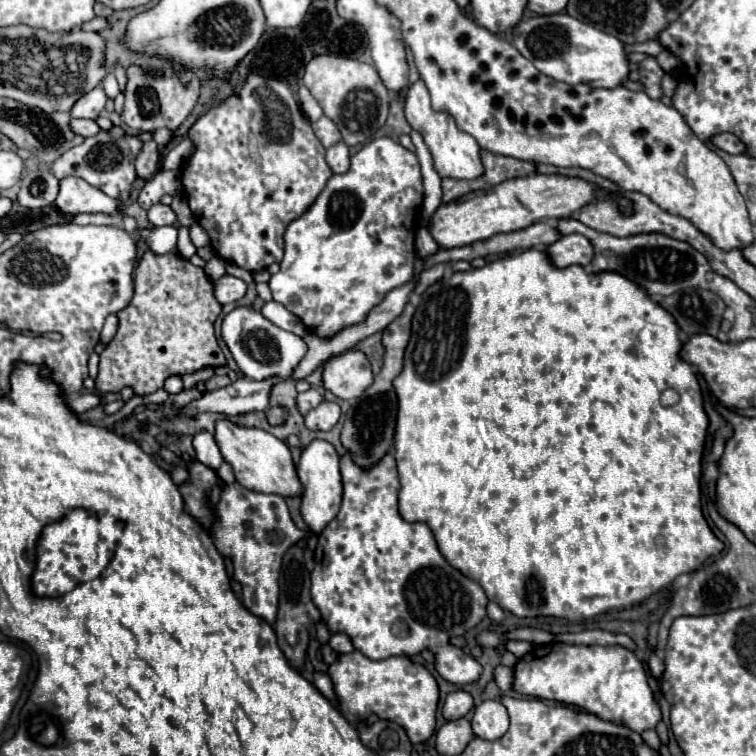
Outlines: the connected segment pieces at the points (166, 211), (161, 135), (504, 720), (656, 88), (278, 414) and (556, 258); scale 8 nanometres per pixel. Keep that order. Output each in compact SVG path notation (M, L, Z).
M157 203L157 205L153 205L147 211L147 215L149 215L151 225L155 225L155 227L161 227L161 225L177 225L177 215L175 215L175 211L169 205Z
M161 127L161 129L157 129L157 131L153 133L153 139L157 141L157 147L159 147L159 153L161 153L161 155L165 153L165 147L167 147L171 135L173 135L173 133L171 133L171 129L167 129L167 127Z
M497 699L483 701L475 709L471 725L473 725L473 733L481 739L487 739L487 741L501 739L509 729L507 709Z
M647 57L641 63L641 81L645 85L645 93L651 99L661 99L663 97L663 87L661 87L663 77L665 77L665 71L659 67L655 57Z
M273 405L265 411L265 417L267 417L269 425L283 425L287 419L287 409L281 405Z
M563 235L545 251L553 261L553 265L557 267L569 265L589 267L589 263L593 261L593 243L589 243L589 239L585 239L583 235Z

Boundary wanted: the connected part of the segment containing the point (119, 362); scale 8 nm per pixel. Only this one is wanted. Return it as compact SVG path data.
M147 251L135 269L135 295L129 305L117 313L119 331L99 355L101 361L97 375L97 391L121 391L125 385L131 385L137 395L147 395L161 389L163 381L169 375L185 375L201 367L223 365L225 357L213 333L213 323L219 313L221 305L215 299L213 283L203 273L203 269L179 257L177 251L171 251L169 255L153 255L151 251Z

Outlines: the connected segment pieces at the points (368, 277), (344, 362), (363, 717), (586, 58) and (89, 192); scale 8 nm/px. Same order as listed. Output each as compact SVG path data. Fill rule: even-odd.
M389 137L365 143L351 157L349 171L333 175L315 203L287 227L281 269L269 279L273 301L283 303L287 311L297 315L319 337L331 337L363 321L391 289L399 287L399 283L409 283L415 275L415 229L421 203L423 181L415 153Z
M347 351L323 365L323 385L335 397L355 399L373 383L371 365L361 351Z
M353 651L331 663L327 673L337 695L337 709L353 727L357 727L361 721L367 721L371 715L377 715L379 719L401 725L411 743L423 743L435 733L435 713L439 703L437 681L423 665L413 663L409 657L401 655L383 661L371 661L363 653Z
M567 13L555 15L539 15L521 21L511 31L511 43L525 55L541 73L565 81L571 85L585 83L589 87L619 87L623 81L629 79L629 55L625 45L613 37L605 35L603 31L581 23L579 19Z
M79 177L61 179L61 189L55 199L55 207L59 209L59 213L67 217L77 213L105 213L105 215L121 213L119 199L105 195L103 191L91 187L87 181Z

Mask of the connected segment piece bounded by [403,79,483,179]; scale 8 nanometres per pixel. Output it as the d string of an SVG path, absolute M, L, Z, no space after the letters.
M415 81L413 85L409 85L407 93L405 93L405 119L411 125L411 129L419 131L423 141L427 143L427 147L431 149L433 155L433 163L435 169L441 177L455 177L455 179L477 179L483 173L483 165L481 165L481 157L479 151L481 147L477 145L477 141L467 135L465 131L461 131L457 127L457 123L453 123L451 115L445 115L445 111L433 111L431 107L431 99L429 99L429 91L425 87L425 83Z

